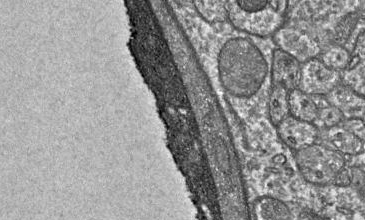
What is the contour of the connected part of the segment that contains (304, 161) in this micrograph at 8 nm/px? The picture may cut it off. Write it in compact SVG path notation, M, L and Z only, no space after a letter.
M320 143L295 151L301 174L310 183L327 185L334 183L337 174L346 167L346 157Z

